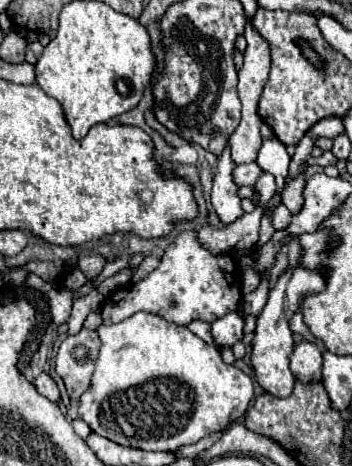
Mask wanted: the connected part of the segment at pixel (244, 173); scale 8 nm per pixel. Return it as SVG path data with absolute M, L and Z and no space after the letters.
M246 163L246 165L236 165L234 167L234 183L238 185L254 185L256 179L260 177L262 169L256 163Z

